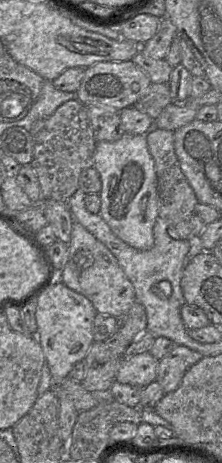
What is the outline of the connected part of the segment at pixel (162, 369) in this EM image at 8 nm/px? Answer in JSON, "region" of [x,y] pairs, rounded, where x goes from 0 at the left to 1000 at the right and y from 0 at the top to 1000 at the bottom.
{"region":[[[793,745],[766,762],[712,780],[703,823],[739,851],[802,838],[838,801],[914,767],[824,745]]]}

